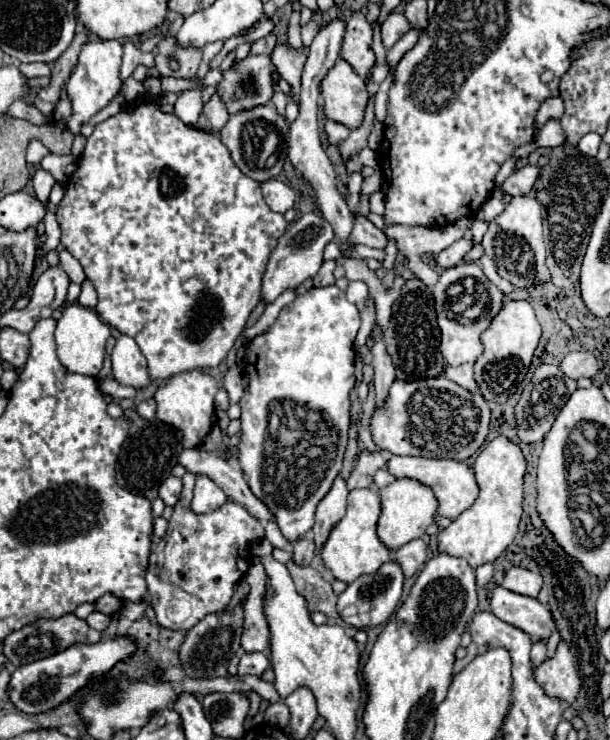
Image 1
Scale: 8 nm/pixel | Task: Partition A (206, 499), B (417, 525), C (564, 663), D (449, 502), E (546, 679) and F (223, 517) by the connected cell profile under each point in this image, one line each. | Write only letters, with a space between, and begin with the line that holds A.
A
B
C E
D
F

